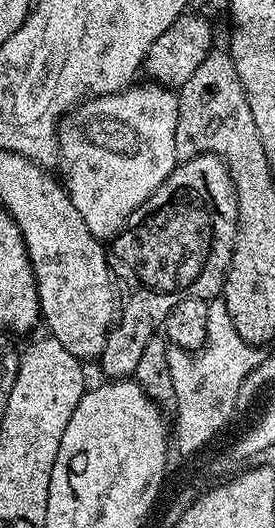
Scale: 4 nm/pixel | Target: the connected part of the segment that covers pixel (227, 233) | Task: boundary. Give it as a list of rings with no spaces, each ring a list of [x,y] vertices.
[[[199,153],[192,159],[175,165],[172,175],[168,175],[168,179],[164,179],[162,186],[140,207],[136,207],[136,211],[132,211],[130,220],[126,222],[125,229],[114,238],[108,249],[110,272],[113,280],[116,282],[116,320],[110,327],[110,334],[106,337],[104,351],[100,358],[102,373],[104,375],[103,378],[133,378],[136,367],[140,363],[140,355],[144,352],[144,343],[148,343],[148,339],[155,337],[159,330],[165,326],[166,316],[172,311],[172,307],[176,307],[176,303],[180,303],[184,299],[200,299],[201,301],[209,303],[221,294],[222,285],[226,282],[226,272],[230,266],[230,260],[232,259],[234,234],[236,232],[237,223],[238,204],[236,203],[236,195],[234,194],[234,184],[230,178],[228,167],[216,153]]]

